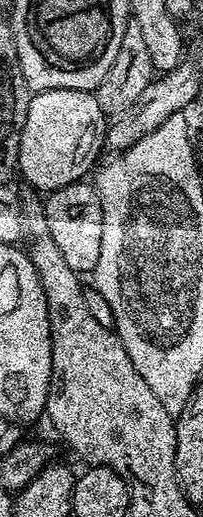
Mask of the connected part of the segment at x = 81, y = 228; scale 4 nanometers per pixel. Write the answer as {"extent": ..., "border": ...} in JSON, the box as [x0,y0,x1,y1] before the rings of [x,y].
{"extent":[43,182,103,274],"border":[[[78,182],[48,193],[43,200],[51,239],[59,246],[67,266],[78,274],[91,274],[99,262],[99,246],[103,246],[103,206],[92,183]]]}

